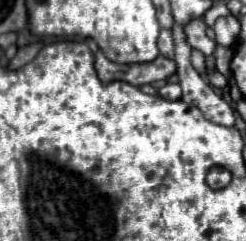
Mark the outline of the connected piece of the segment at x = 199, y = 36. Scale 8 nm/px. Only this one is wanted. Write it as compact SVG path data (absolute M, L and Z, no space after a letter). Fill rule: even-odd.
M195 19L195 21L191 21L191 23L185 27L185 33L187 33L189 45L191 45L193 49L199 49L201 53L205 53L205 55L209 57L209 55L213 55L217 43L205 35L205 27L207 27L207 25L205 25L201 19Z

